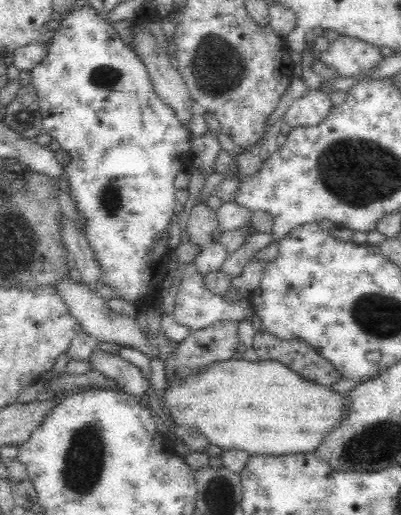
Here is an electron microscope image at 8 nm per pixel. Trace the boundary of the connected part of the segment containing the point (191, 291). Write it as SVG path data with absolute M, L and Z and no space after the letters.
M193 261L185 264L182 272L182 282L178 284L176 290L175 307L173 317L178 324L187 326L189 329L208 328L214 322L231 320L232 322L242 322L246 318L252 318L255 314L253 305L249 299L228 301L223 296L212 294L206 287L203 276L197 271Z

